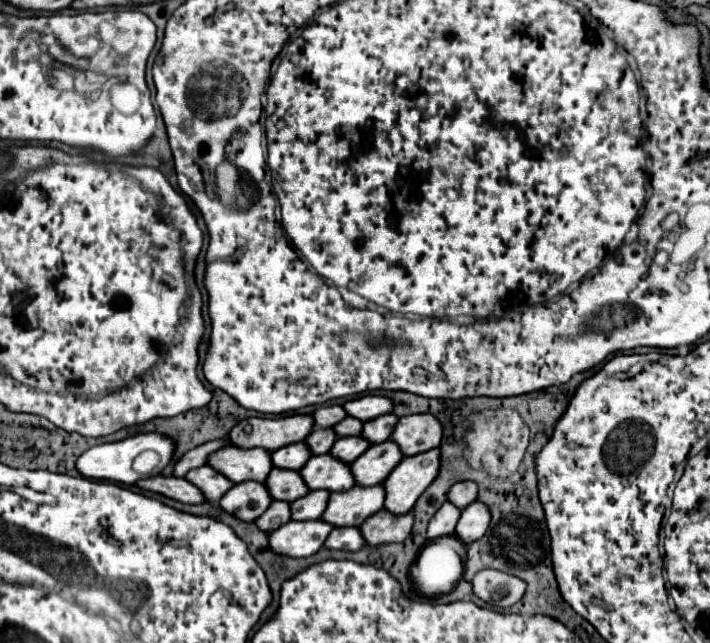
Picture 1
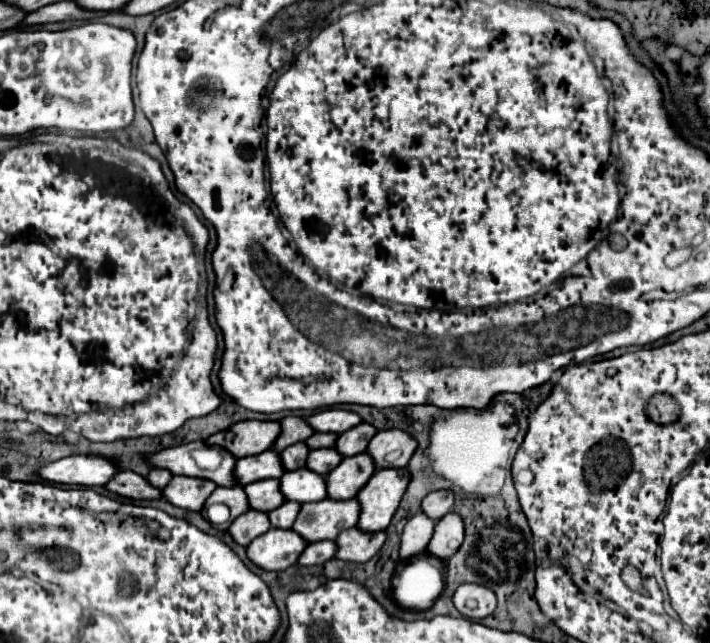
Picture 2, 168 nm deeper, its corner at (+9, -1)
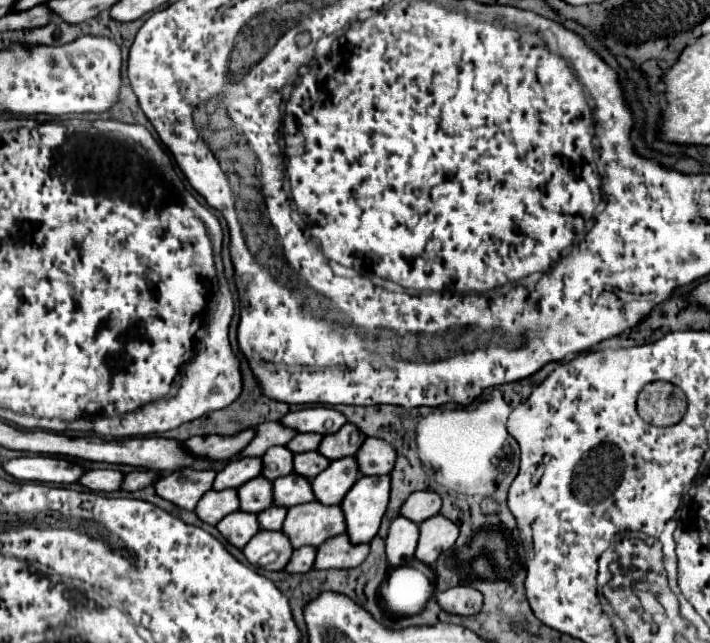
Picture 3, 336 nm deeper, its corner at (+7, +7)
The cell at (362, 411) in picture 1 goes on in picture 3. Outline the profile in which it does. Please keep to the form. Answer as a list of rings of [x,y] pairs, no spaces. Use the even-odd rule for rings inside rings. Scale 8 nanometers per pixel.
[[[315,406],[315,408],[289,412],[281,422],[297,432],[317,432],[317,434],[327,436],[327,434],[337,432],[347,422],[347,418],[335,408]]]

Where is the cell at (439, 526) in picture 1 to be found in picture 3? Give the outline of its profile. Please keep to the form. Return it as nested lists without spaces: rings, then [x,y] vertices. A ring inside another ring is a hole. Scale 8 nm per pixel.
[[[401,516],[395,518],[389,528],[389,536],[385,540],[389,564],[395,568],[407,562],[409,558],[413,558],[417,550],[417,542],[419,542],[417,522],[409,522],[409,518],[401,518]]]

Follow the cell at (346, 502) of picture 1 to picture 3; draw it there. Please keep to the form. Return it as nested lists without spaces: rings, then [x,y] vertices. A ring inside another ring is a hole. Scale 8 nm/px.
[[[317,500],[305,502],[301,506],[289,508],[287,518],[285,518],[285,524],[283,524],[283,532],[289,536],[293,548],[307,546],[307,544],[321,546],[327,538],[345,532],[345,514],[343,514],[343,510],[341,510],[339,504],[337,506],[325,506],[325,504],[317,502]]]

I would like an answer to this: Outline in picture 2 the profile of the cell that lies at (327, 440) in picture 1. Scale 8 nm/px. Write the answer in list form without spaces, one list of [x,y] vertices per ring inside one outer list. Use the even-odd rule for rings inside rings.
[[[301,442],[301,444],[295,444],[295,446],[285,448],[285,450],[279,454],[279,458],[281,458],[283,468],[285,468],[287,472],[291,472],[291,470],[297,470],[297,468],[303,468],[303,466],[305,466],[307,454],[309,454],[309,450],[307,450],[307,446]]]

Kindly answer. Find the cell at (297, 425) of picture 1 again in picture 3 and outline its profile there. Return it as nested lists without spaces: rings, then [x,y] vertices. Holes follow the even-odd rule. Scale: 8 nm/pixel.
[[[247,428],[233,436],[219,436],[219,434],[193,436],[193,438],[185,440],[183,444],[195,456],[205,456],[209,460],[231,460],[253,440],[253,434],[255,434],[255,430]]]

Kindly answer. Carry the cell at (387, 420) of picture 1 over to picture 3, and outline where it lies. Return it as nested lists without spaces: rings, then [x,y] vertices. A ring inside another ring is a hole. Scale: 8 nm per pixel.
[[[347,422],[339,432],[323,436],[323,442],[319,444],[319,452],[325,454],[325,458],[329,458],[329,460],[353,456],[361,448],[365,438],[367,436],[361,434],[361,430],[357,430],[357,426]]]

